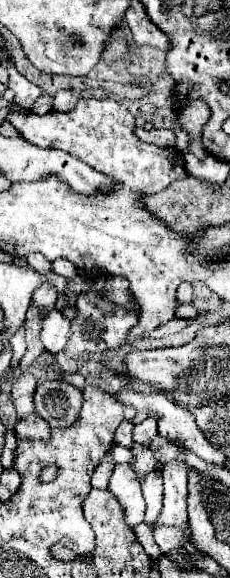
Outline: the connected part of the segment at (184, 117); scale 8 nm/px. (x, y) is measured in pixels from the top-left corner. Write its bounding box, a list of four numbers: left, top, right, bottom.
[178,100,210,158]

